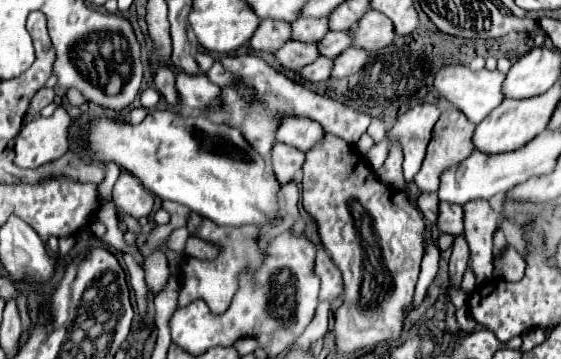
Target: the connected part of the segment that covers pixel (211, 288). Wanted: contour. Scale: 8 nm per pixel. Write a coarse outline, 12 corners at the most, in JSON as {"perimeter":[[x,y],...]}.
{"perimeter":[[190,214],[188,230],[222,246],[216,260],[184,258],[178,306],[206,300],[222,314],[246,266],[260,268],[260,228],[216,226]]}

